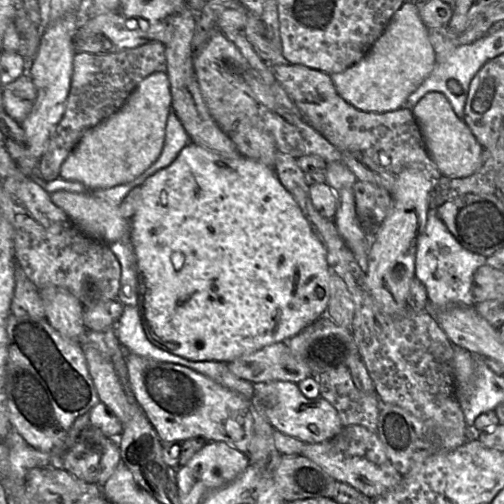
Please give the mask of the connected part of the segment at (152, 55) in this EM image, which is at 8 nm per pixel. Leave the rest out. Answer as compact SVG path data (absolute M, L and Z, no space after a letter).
M159 42L106 54L76 53L63 116L50 136L39 162L38 174L41 179L46 183L56 179L63 162L83 134L117 112L139 83L155 72L167 73L165 46Z

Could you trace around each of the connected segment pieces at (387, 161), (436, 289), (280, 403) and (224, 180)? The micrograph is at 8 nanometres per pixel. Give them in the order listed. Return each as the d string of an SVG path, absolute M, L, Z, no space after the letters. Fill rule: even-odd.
M285 63L271 66L282 86L306 122L338 150L357 151L397 176L407 167L417 167L436 182L442 175L430 156L413 110L403 106L389 112L362 111L344 100L330 75L303 65Z
M436 208L429 209L425 229L417 244L415 277L425 286L430 305L435 308L443 308L452 304L475 306L471 289L473 275L486 263L486 259L485 256L463 247L438 217Z
M271 381L252 384L253 396L250 401L253 408L265 417L275 430L285 435L304 443L321 443L336 436L344 427L333 406L321 397L306 398L296 383Z
M190 142L169 166L148 177L140 187L141 195L136 212L130 219L128 237L135 254L138 278L137 309L144 331L154 345L191 361L228 363L265 346L287 341L325 315L330 297L329 280L332 274L327 262L326 249L294 198L278 180L273 168L241 154L225 156Z

